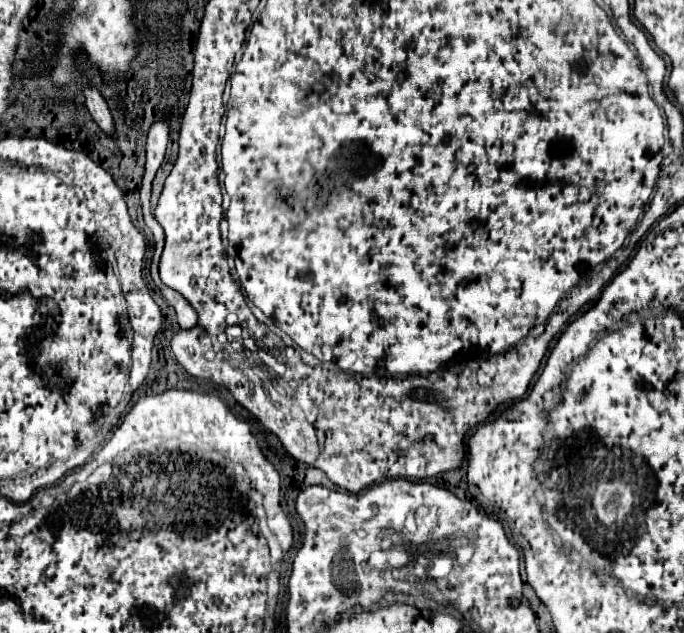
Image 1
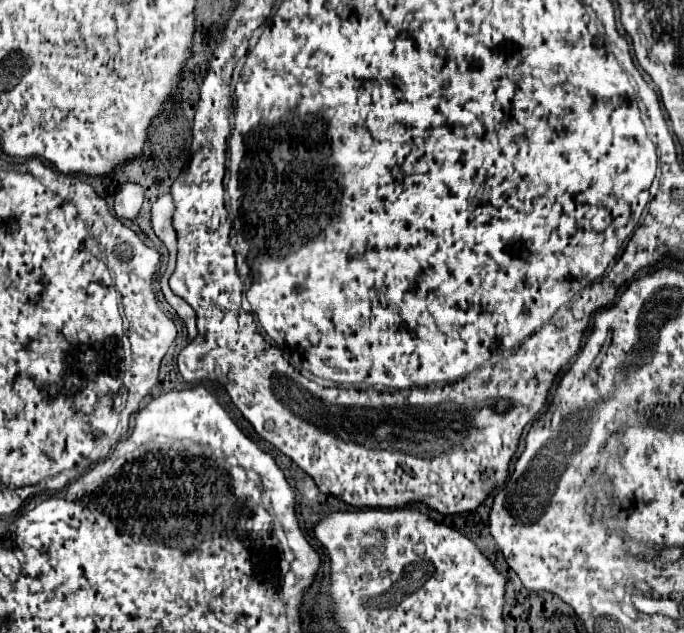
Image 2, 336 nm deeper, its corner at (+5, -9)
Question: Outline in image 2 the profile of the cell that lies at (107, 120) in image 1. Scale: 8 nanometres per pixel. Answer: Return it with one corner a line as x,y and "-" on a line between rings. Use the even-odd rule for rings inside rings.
138,184
120,186
120,190
116,192
116,198
114,198
116,216
122,218
122,220
136,222
140,208
142,208
142,200
144,200
142,186
138,186

